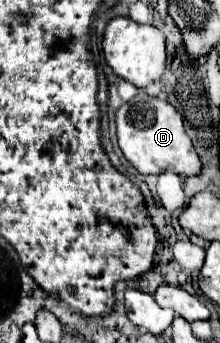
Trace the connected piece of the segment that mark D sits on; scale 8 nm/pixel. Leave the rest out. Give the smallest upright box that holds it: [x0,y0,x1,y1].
[116,92,202,176]

